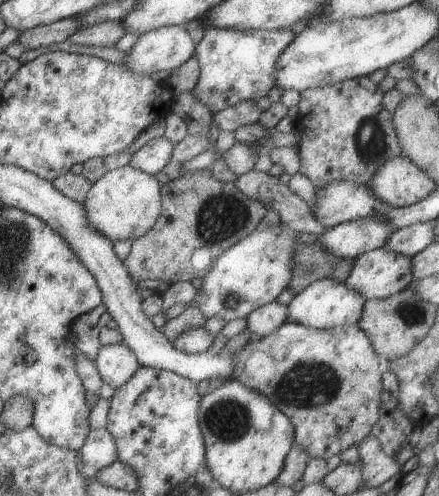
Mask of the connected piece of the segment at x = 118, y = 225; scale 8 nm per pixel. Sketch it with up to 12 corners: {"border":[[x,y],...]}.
{"border":[[129,164],[107,171],[84,201],[88,225],[114,241],[146,235],[160,183]]}

